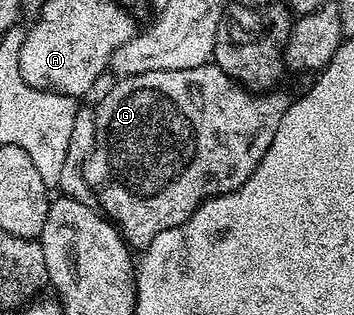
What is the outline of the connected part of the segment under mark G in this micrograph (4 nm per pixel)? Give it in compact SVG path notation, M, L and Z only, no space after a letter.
M208 63L190 70L147 70L143 74L120 78L105 93L105 98L95 105L97 134L94 149L84 162L84 177L90 190L96 197L96 204L104 214L120 230L121 234L134 250L143 251L159 235L159 231L167 231L171 227L179 227L179 223L187 223L194 211L211 197L221 197L225 193L234 193L257 170L257 165L271 147L275 133L283 115L289 110L290 98L285 98L281 91L254 91L245 88L237 81L228 77L216 63Z

